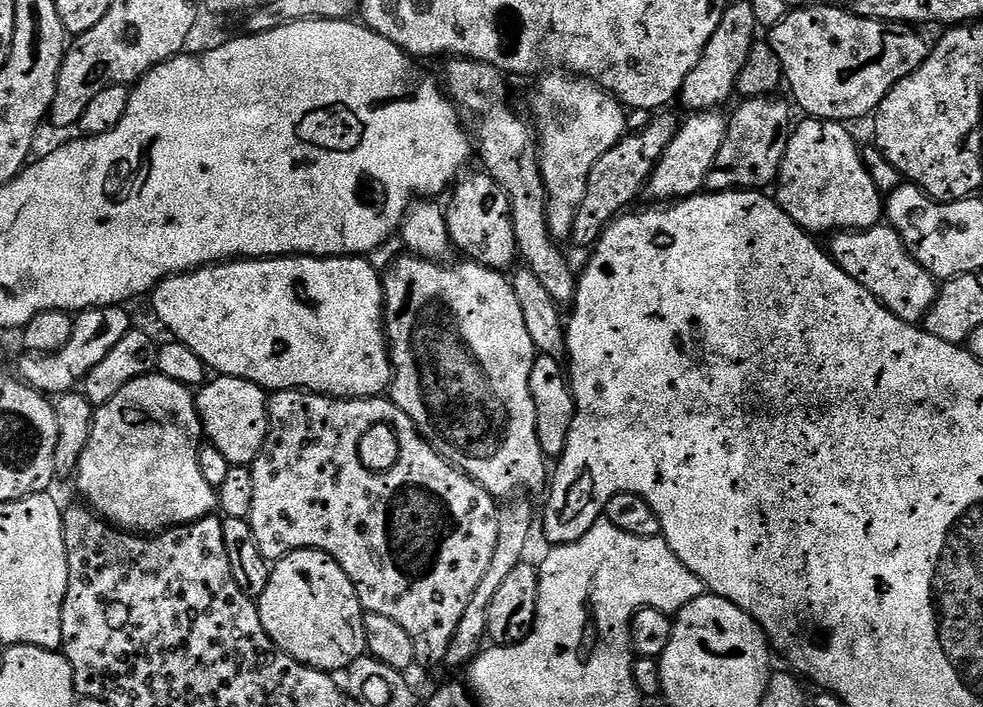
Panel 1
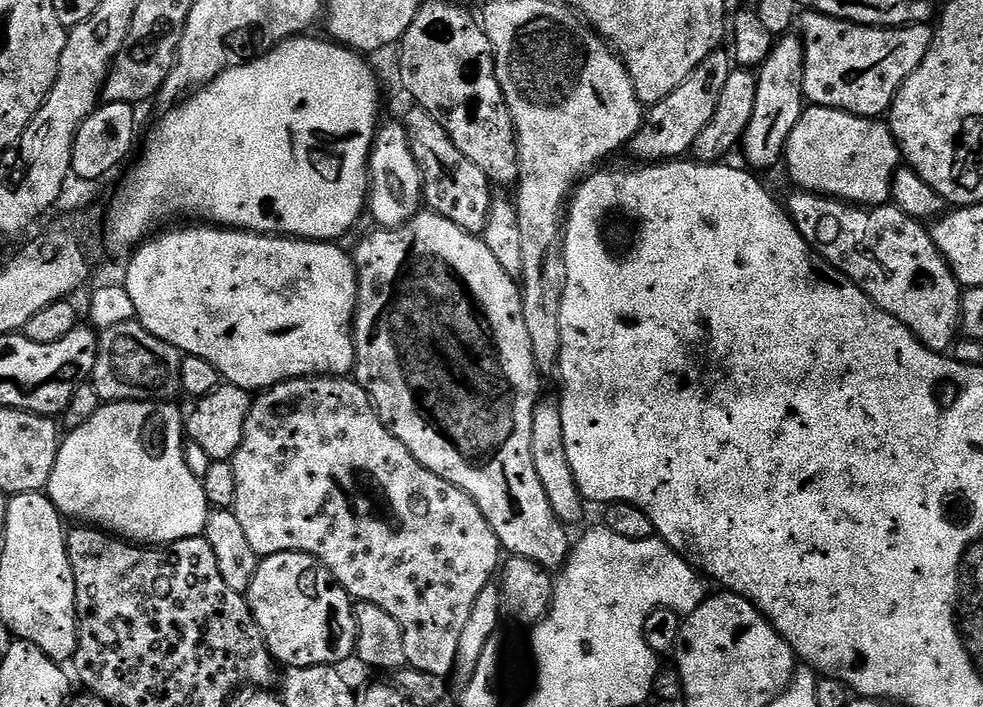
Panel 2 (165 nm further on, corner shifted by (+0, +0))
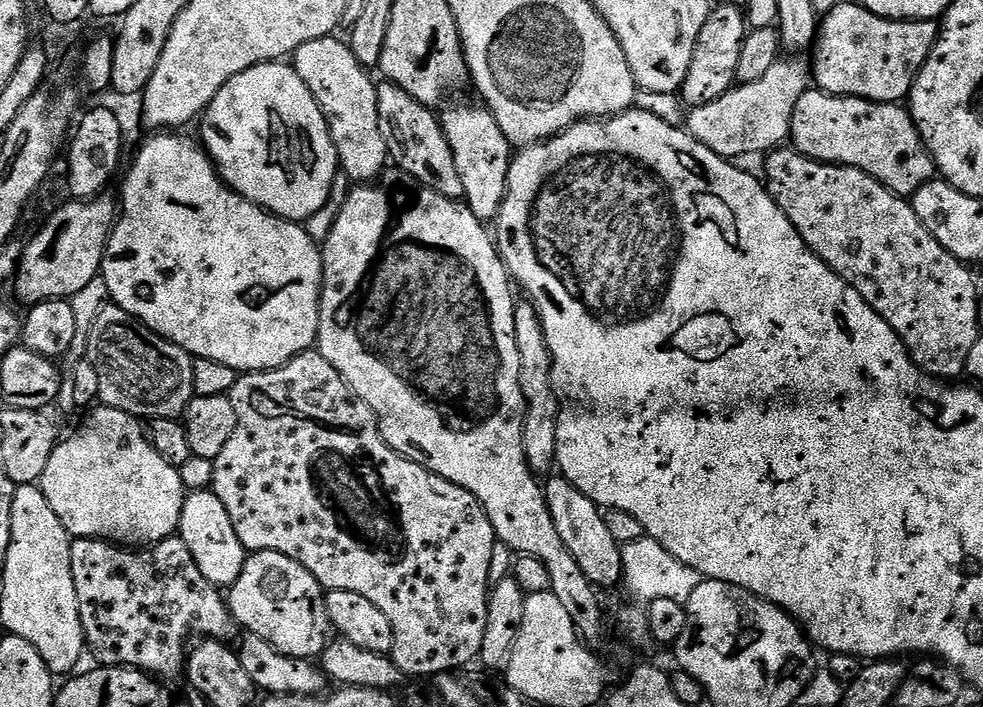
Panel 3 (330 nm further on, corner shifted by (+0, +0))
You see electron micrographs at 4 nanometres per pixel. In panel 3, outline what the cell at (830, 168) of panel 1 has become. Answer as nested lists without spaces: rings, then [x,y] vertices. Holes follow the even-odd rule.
[[[806,91],[798,98],[798,106],[794,106],[790,144],[795,151],[812,160],[821,160],[823,164],[845,164],[847,168],[862,170],[905,198],[910,198],[938,172],[912,121],[911,111],[899,103],[878,104],[874,100],[860,100],[857,96]]]

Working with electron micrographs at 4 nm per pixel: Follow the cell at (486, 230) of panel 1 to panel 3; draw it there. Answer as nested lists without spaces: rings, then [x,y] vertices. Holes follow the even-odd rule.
[[[391,82],[379,85],[378,112],[382,136],[386,138],[388,155],[394,164],[396,160],[397,166],[417,184],[433,188],[438,194],[451,200],[460,200],[464,194],[464,179],[458,172],[452,147],[437,113],[424,104],[419,104],[413,96]]]

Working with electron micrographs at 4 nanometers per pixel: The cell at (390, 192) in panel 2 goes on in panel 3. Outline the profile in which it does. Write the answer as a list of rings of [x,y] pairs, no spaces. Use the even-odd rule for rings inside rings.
[[[330,35],[306,42],[294,53],[294,67],[330,121],[343,175],[357,176],[360,182],[372,182],[390,160],[386,138],[380,129],[378,84],[372,81],[373,73],[354,58],[351,47],[336,39]]]

